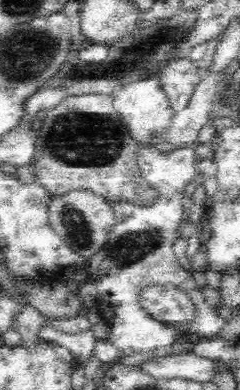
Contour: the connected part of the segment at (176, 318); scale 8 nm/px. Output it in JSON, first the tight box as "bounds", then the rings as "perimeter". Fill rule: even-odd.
{"bounds":[140,286,197,327],"perimeter":[[[171,286],[145,289],[140,296],[140,305],[145,314],[174,327],[181,327],[197,315],[189,296]]]}

